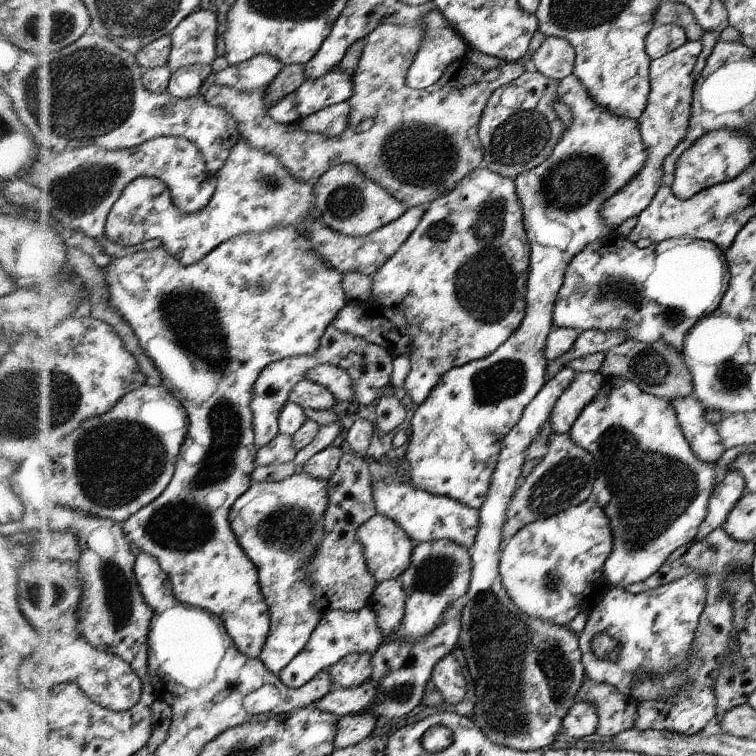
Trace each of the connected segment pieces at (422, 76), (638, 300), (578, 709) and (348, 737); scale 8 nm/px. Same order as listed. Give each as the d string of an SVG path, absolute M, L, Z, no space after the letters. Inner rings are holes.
M437 8L430 10L428 16L422 16L417 24L428 24L427 39L424 46L415 56L415 62L407 75L407 84L413 89L428 88L431 84L438 82L456 60L464 58L463 37L448 26L445 16Z
M606 236L603 240L588 246L568 264L563 286L559 290L558 302L554 308L554 327L597 331L624 330L628 340L642 344L654 344L658 340L667 341L676 352L682 352L684 338L688 331L703 316L717 309L724 300L730 280L730 271L726 264L724 251L713 242L702 239L680 237L638 248L637 243L628 240L627 236Z
M577 702L568 710L563 734L570 738L584 738L599 730L600 714L596 704Z
M368 712L342 716L339 720L339 734L335 739L336 749L352 746L368 738L376 728L379 719Z

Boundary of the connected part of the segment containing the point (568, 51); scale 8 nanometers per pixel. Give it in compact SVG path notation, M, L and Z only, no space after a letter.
M546 37L530 55L530 65L544 76L561 81L575 71L575 47L563 38Z

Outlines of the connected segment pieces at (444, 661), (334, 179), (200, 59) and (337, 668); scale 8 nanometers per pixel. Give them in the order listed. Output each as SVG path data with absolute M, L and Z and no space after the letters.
M452 652L436 662L431 683L441 692L448 706L456 706L465 698L465 679Z
M337 164L315 182L316 210L328 228L344 236L359 237L378 231L407 211L407 205L396 200L381 184L364 176L355 164Z
M198 10L192 13L173 34L169 66L175 71L192 64L214 64L218 58L218 12Z
M370 652L344 656L329 668L336 687L350 688L360 686L372 676L372 655Z

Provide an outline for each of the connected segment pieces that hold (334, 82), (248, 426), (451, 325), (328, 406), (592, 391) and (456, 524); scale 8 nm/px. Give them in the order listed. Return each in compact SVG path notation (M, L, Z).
M332 69L320 80L305 80L294 92L297 109L303 118L324 108L346 102L355 94L354 81L346 72Z
M275 227L272 230L261 232L250 232L244 236L236 236L221 244L214 252L211 252L202 262L192 266L184 266L176 256L166 248L157 248L154 250L145 250L132 256L124 258L113 257L110 262L103 267L106 286L108 286L108 298L110 306L122 314L122 318L130 324L135 334L138 336L141 346L156 364L163 384L170 389L185 405L187 405L188 414L191 419L191 431L188 433L188 440L183 446L183 455L180 456L179 467L176 468L175 479L168 486L167 491L137 512L127 523L125 528L129 540L134 544L140 553L150 553L162 564L164 572L167 572L174 584L176 596L189 605L196 605L215 612L218 616L224 617L228 630L232 638L236 641L238 648L248 654L250 658L260 659L264 654L264 648L268 646L268 640L272 636L272 612L271 605L268 604L267 596L264 594L263 586L260 584L260 572L255 561L248 556L246 550L235 532L235 526L232 524L232 508L236 506L240 498L252 488L254 483L253 474L256 472L258 452L260 448L256 444L256 414L252 408L252 402L256 400L256 383L264 370L275 362L294 358L297 356L312 356L318 352L321 347L320 338L324 330L330 327L336 318L336 315L342 310L344 304L348 302L342 289L341 274L316 252L312 242L307 237L301 236L300 232L294 227Z
M482 165L454 190L430 203L416 230L372 276L368 302L394 308L406 319L407 332L414 341L409 355L410 370L404 378L408 398L421 405L451 368L484 359L507 342L524 318L529 258L523 206L512 177L500 176Z
M307 378L300 380L296 384L292 394L290 402L294 402L304 408L331 410L336 404L335 395L330 389Z
M581 372L576 373L575 376L576 378L572 380L571 387L560 396L559 402L551 412L550 426L552 426L552 433L556 433L557 435L571 430L575 424L575 420L586 410L587 404L596 398L605 382L604 376L601 373Z
M395 476L372 482L372 496L376 512L388 516L416 543L436 539L453 540L470 550L476 544L480 530L480 512L468 505L460 504L449 496L436 496L416 488L410 481Z

